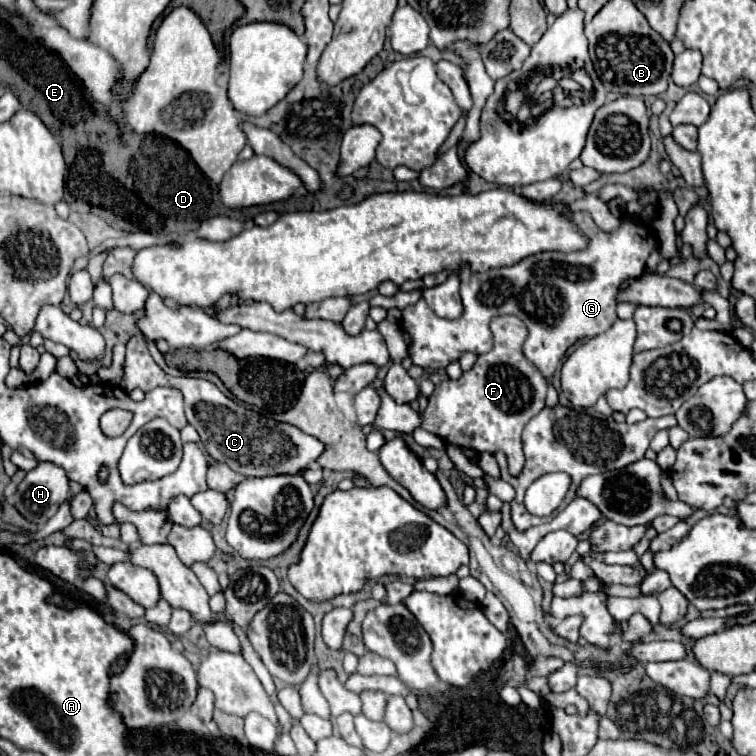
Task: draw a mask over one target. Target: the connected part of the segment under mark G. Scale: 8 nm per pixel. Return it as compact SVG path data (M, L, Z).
M573 212L567 216L573 220L577 230L589 240L585 250L567 252L567 254L563 254L563 252L539 252L539 254L523 258L521 262L517 262L513 266L489 270L485 274L475 274L469 270L469 266L463 266L459 270L459 278L463 284L463 306L465 306L465 310L457 320L445 320L445 318L435 316L423 298L417 304L407 306L403 310L401 322L403 322L403 328L413 336L413 344L409 348L413 364L417 364L425 370L437 370L437 368L447 368L453 360L459 360L461 354L465 354L465 352L473 352L477 356L489 352L493 348L493 334L489 330L489 320L493 316L499 316L499 314L513 314L513 316L521 318L529 328L529 336L525 340L525 350L523 350L525 358L545 378L551 378L569 346L573 346L581 338L595 338L601 332L605 332L617 320L615 296L617 296L619 284L623 280L637 278L645 272L645 260L657 248L657 238L653 234L653 228L649 228L647 224L643 224L639 220L633 220L633 216L629 216L627 212L623 212L619 228L613 232L599 230L589 212Z

